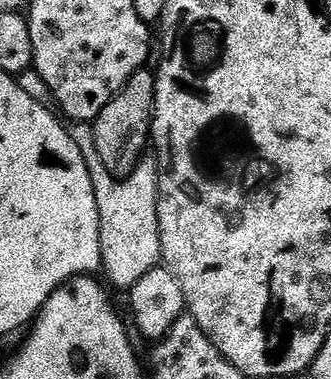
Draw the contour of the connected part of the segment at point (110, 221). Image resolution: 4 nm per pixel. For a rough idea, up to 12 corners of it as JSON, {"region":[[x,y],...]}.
{"region":[[78,123],[102,269],[128,291],[162,259],[158,166],[113,177]]}

